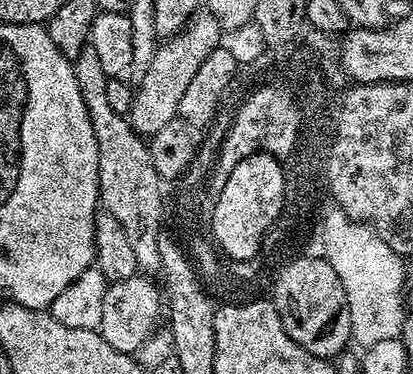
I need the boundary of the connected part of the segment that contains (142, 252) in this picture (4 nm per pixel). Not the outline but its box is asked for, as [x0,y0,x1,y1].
[72,46,163,275]

